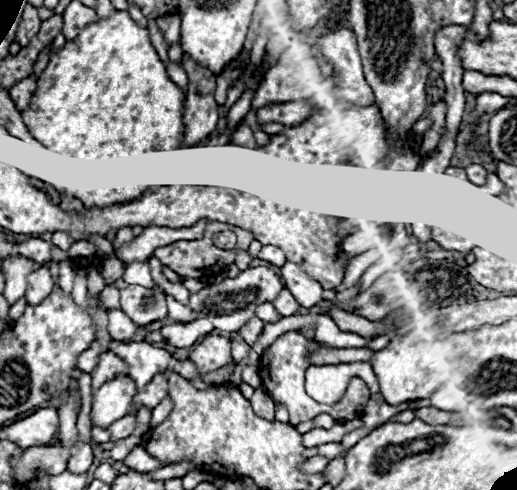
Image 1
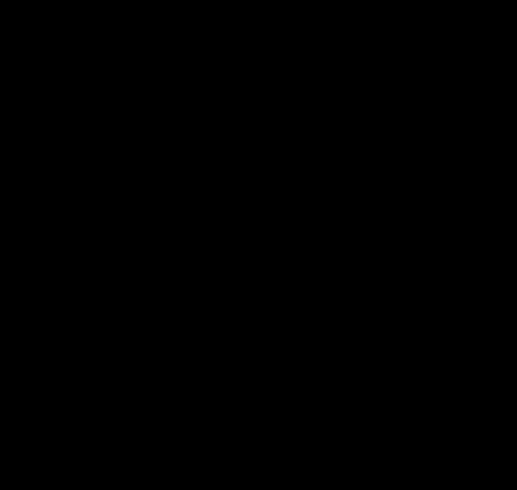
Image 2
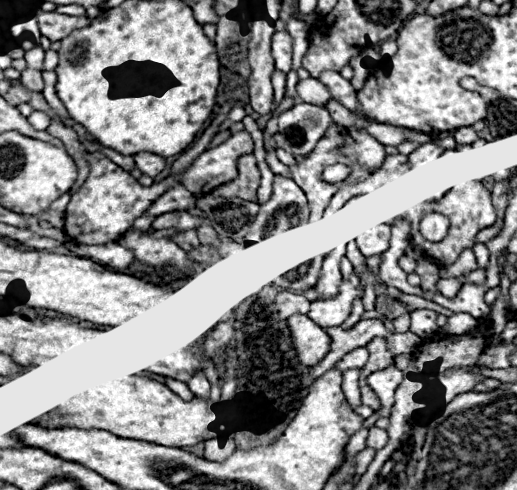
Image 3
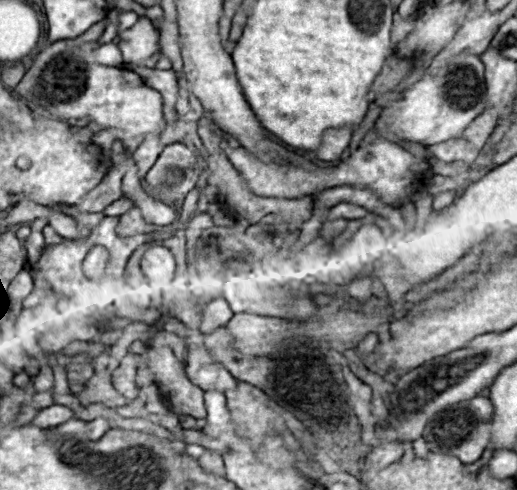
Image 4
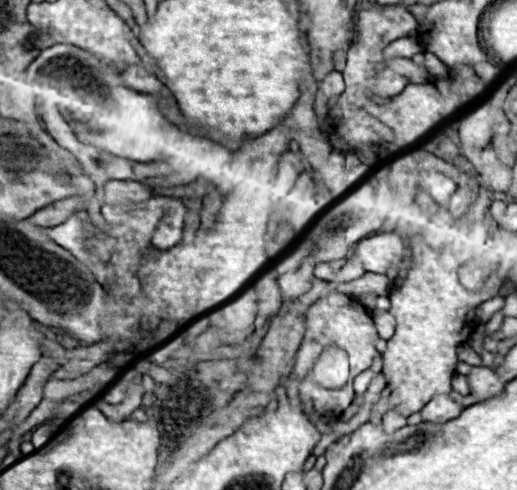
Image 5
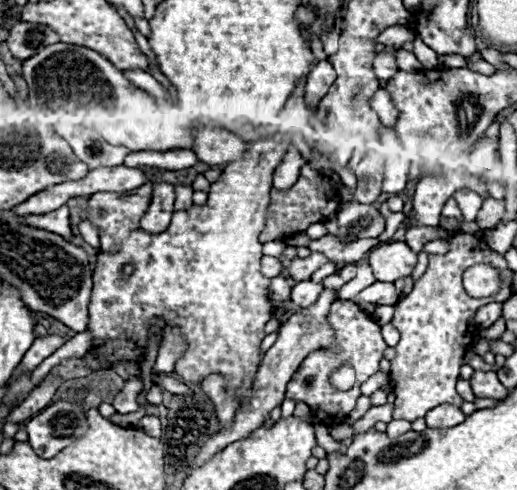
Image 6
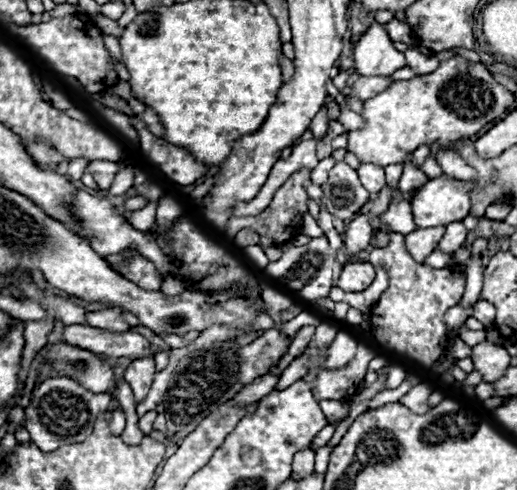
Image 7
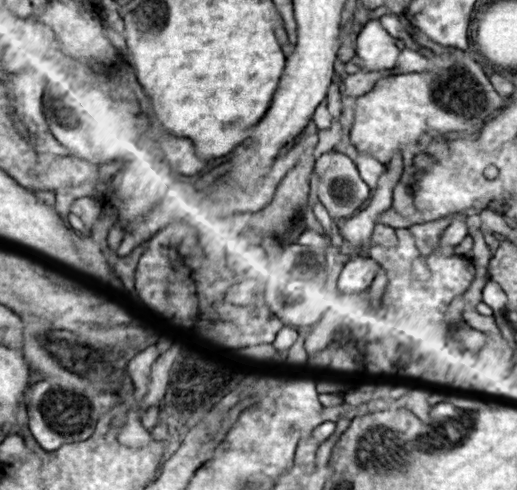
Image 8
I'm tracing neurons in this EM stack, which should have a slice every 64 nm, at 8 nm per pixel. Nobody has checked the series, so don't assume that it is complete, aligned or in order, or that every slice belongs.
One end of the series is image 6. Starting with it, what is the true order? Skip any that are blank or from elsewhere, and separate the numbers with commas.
6, 5, 1, 7, 8, 4, 3

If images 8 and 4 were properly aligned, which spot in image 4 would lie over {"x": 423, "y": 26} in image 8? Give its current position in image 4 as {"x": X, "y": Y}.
{"x": 92, "y": 20}

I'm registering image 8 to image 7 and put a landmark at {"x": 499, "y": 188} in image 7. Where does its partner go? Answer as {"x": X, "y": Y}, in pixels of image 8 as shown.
{"x": 499, "y": 185}

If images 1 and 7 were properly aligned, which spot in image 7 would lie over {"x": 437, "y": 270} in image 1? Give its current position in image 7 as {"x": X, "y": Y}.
{"x": 179, "y": 388}

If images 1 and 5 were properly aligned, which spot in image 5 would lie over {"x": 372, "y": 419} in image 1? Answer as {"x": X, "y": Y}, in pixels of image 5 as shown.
{"x": 339, "y": 427}

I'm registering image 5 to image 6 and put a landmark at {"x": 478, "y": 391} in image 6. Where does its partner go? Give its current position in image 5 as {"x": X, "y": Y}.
{"x": 473, "y": 386}

